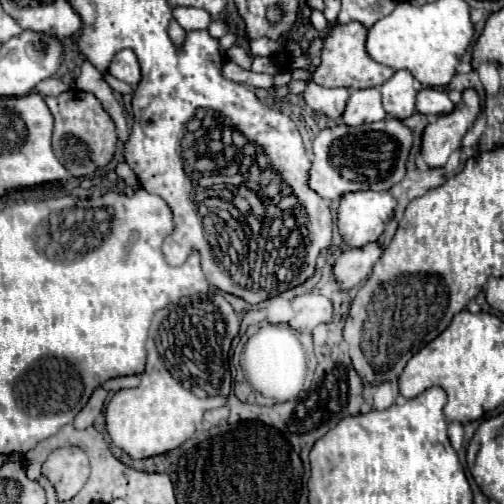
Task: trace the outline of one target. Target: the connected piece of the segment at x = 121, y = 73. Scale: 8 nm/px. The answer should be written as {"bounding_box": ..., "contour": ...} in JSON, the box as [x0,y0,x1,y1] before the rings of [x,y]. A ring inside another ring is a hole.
{"bounding_box":[109,50,141,88],"contour":[[[121,50],[121,52],[117,52],[115,58],[111,60],[109,74],[113,74],[121,82],[127,82],[127,84],[131,84],[135,88],[139,84],[139,78],[141,78],[139,62],[137,62],[135,52],[133,50]]]}

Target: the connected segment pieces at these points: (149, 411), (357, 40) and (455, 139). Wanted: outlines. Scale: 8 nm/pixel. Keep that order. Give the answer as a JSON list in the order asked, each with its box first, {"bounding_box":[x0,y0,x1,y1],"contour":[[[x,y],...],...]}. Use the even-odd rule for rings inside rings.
[{"bounding_box":[105,342,223,460],"contour":[[[147,342],[147,366],[141,374],[141,384],[137,388],[119,390],[113,394],[105,408],[107,432],[113,444],[131,458],[141,460],[159,456],[189,440],[201,422],[203,412],[219,408],[219,402],[223,402],[223,398],[195,398],[191,390],[183,390],[183,386],[179,386],[179,382],[167,374],[167,366],[163,366],[163,358],[159,358],[155,342]]]},{"bounding_box":[292,22,393,90],"contour":[[[349,22],[345,26],[331,26],[329,34],[323,40],[323,52],[321,52],[321,64],[314,71],[296,69],[292,71],[293,80],[312,80],[319,86],[325,88],[335,88],[343,86],[349,90],[361,90],[361,88],[371,88],[371,86],[381,86],[385,80],[393,76],[393,68],[387,68],[383,64],[377,64],[373,58],[369,58],[365,50],[365,40],[367,40],[367,28]]]},{"bounding_box":[421,90,481,168],"contour":[[[465,90],[461,102],[451,114],[437,116],[435,122],[427,124],[421,136],[421,158],[431,168],[443,168],[449,154],[459,150],[461,138],[473,126],[481,112],[479,96],[475,90]]]}]

